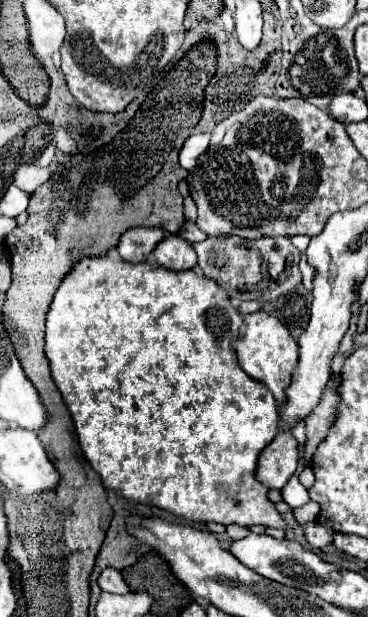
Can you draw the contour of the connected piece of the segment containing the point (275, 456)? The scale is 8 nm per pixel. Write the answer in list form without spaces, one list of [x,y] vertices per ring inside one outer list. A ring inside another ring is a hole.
[[[279,432],[275,440],[261,452],[255,478],[269,490],[281,490],[297,470],[297,440],[291,432]]]

